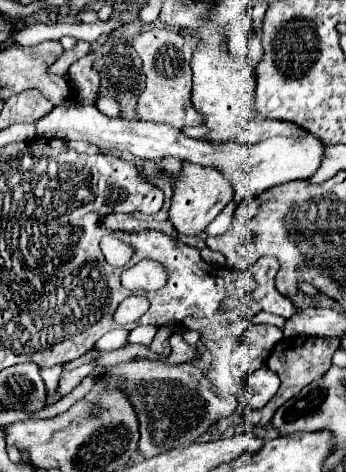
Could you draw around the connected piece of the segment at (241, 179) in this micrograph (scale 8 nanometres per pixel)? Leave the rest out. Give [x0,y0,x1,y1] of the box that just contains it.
[35,101,323,203]

